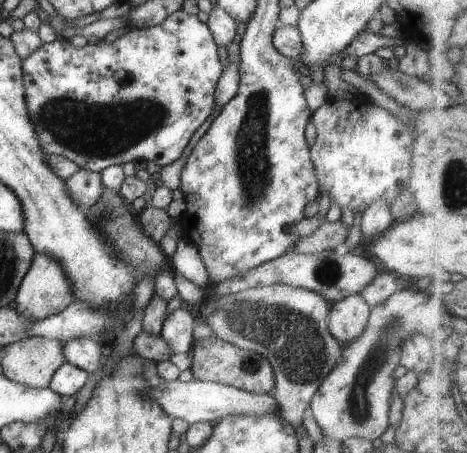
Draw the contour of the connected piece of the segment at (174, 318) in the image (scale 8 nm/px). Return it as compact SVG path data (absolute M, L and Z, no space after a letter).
M181 306L164 318L160 336L173 354L191 349L194 340L191 338L191 330L195 326L194 322L195 318L191 318L189 312Z

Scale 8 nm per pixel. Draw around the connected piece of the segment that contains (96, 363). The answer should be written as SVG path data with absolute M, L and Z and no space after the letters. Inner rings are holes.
M90 337L71 338L71 340L61 341L61 354L65 363L72 364L87 373L97 371L103 362L103 352L101 346Z

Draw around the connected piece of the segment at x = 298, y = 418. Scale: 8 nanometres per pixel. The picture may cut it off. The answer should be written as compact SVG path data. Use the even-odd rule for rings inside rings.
M260 284L219 295L215 289L211 285L200 304L195 305L199 316L205 316L203 324L222 342L251 350L271 364L274 385L269 393L279 406L279 415L295 430L303 430L302 417L311 396L341 358L341 345L327 328L331 304L313 290L281 284Z

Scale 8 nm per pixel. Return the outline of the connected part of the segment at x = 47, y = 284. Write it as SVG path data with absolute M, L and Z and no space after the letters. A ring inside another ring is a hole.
M34 252L31 266L21 279L14 298L15 312L20 320L43 320L47 316L53 316L61 312L73 300L73 290L71 284L65 276L65 272L61 270L61 266L51 260L49 254L43 252Z

